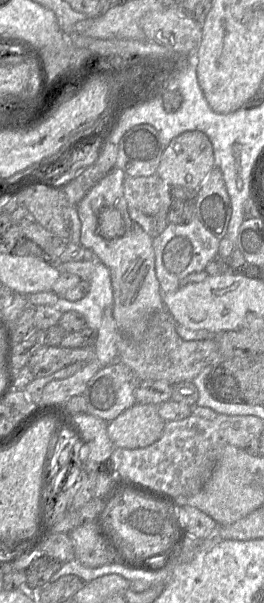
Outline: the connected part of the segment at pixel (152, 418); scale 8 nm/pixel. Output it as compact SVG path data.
M136 403L108 423L107 433L115 448L139 449L145 448L155 443L162 436L165 424L166 422L160 417L158 413L158 406L153 404Z

